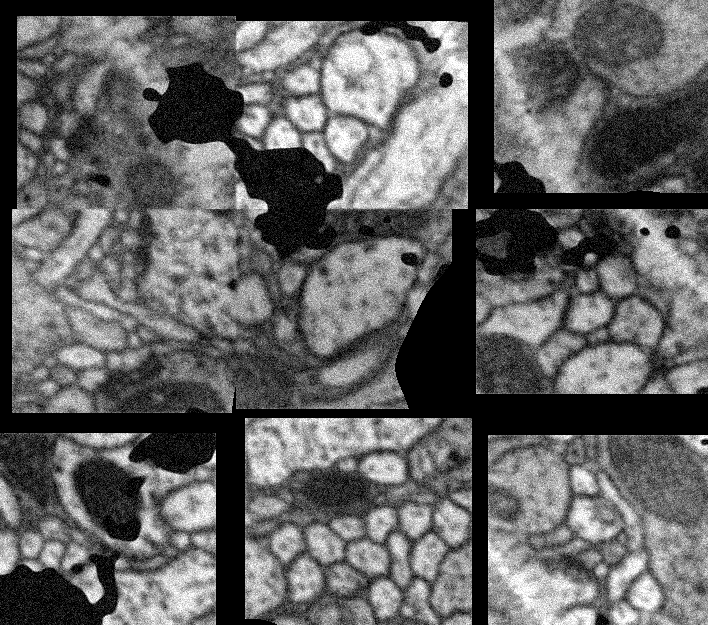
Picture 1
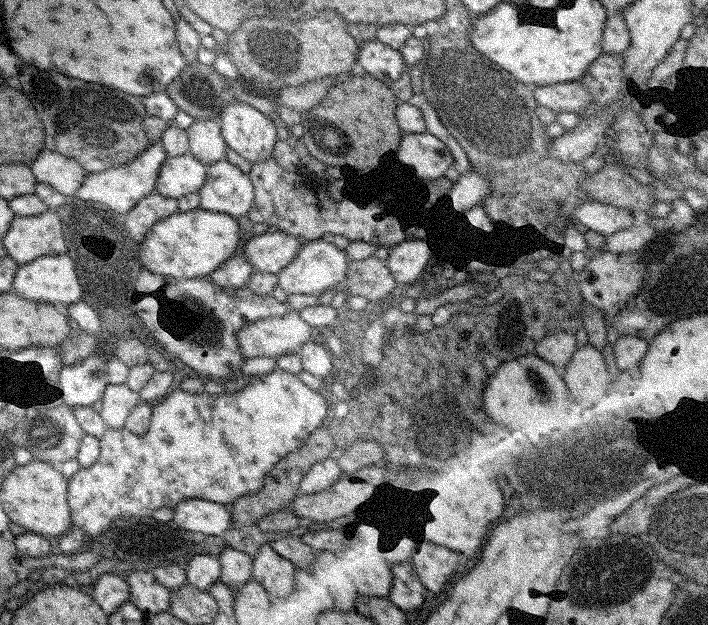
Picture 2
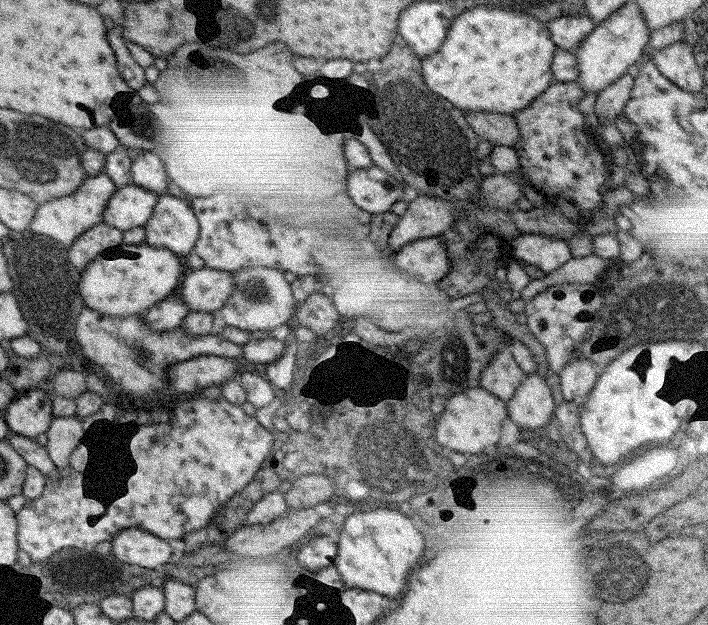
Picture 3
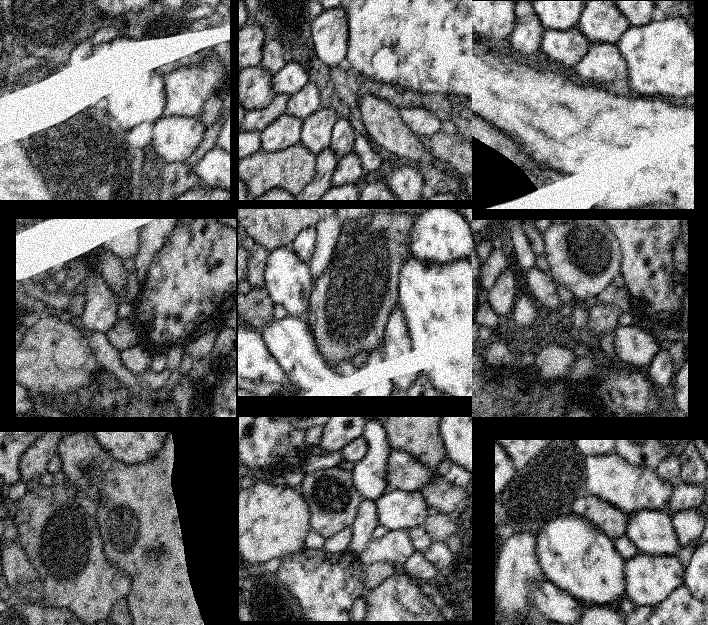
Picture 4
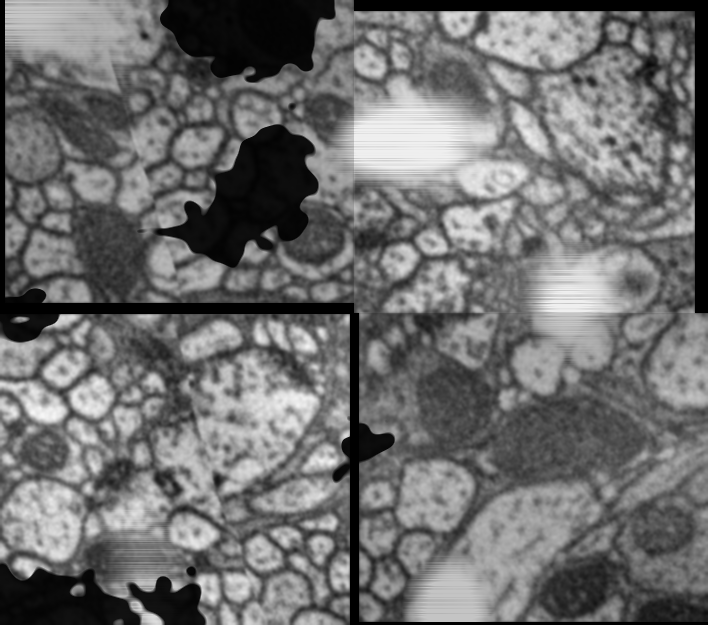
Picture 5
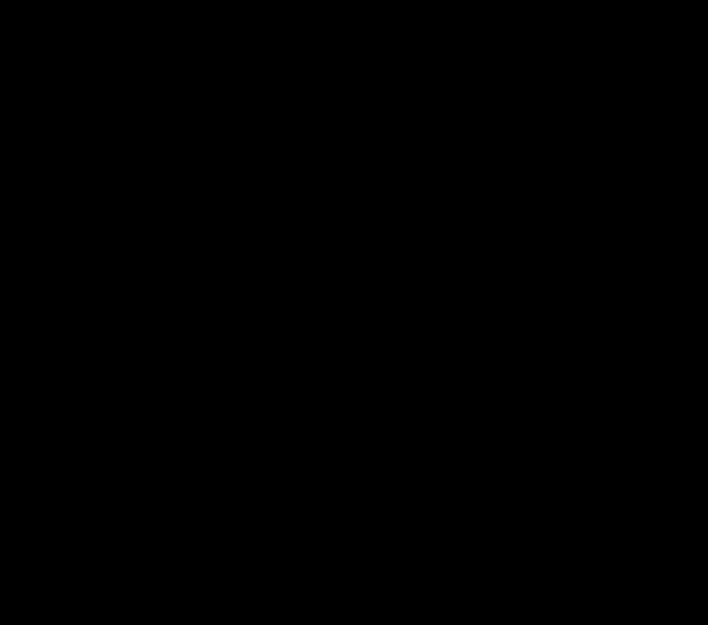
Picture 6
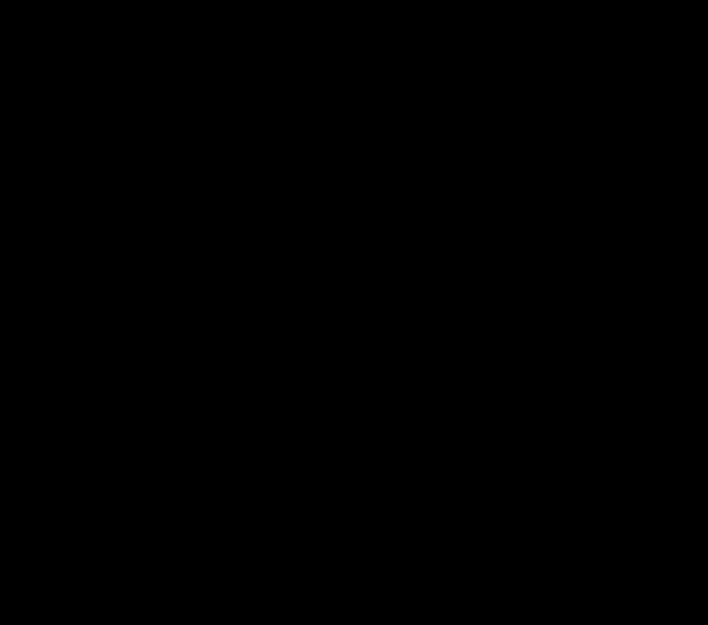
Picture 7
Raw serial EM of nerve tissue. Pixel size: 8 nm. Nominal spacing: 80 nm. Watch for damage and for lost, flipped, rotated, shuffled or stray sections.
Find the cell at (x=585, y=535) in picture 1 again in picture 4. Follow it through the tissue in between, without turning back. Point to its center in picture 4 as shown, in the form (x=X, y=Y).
(x=289, y=282)

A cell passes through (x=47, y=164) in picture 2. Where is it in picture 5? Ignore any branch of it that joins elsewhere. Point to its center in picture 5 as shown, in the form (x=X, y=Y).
(x=94, y=184)

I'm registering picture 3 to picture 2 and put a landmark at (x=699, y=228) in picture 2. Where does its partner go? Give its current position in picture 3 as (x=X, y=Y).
(x=643, y=262)

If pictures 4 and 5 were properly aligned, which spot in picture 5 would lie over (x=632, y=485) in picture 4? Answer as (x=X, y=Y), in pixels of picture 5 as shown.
(x=142, y=144)

